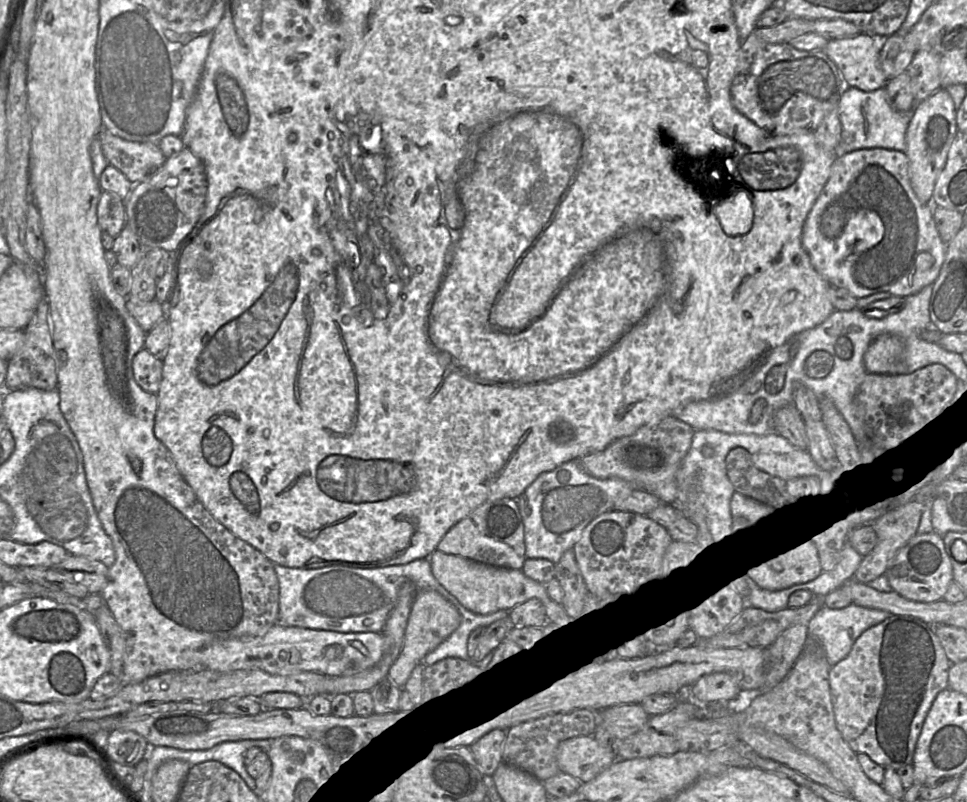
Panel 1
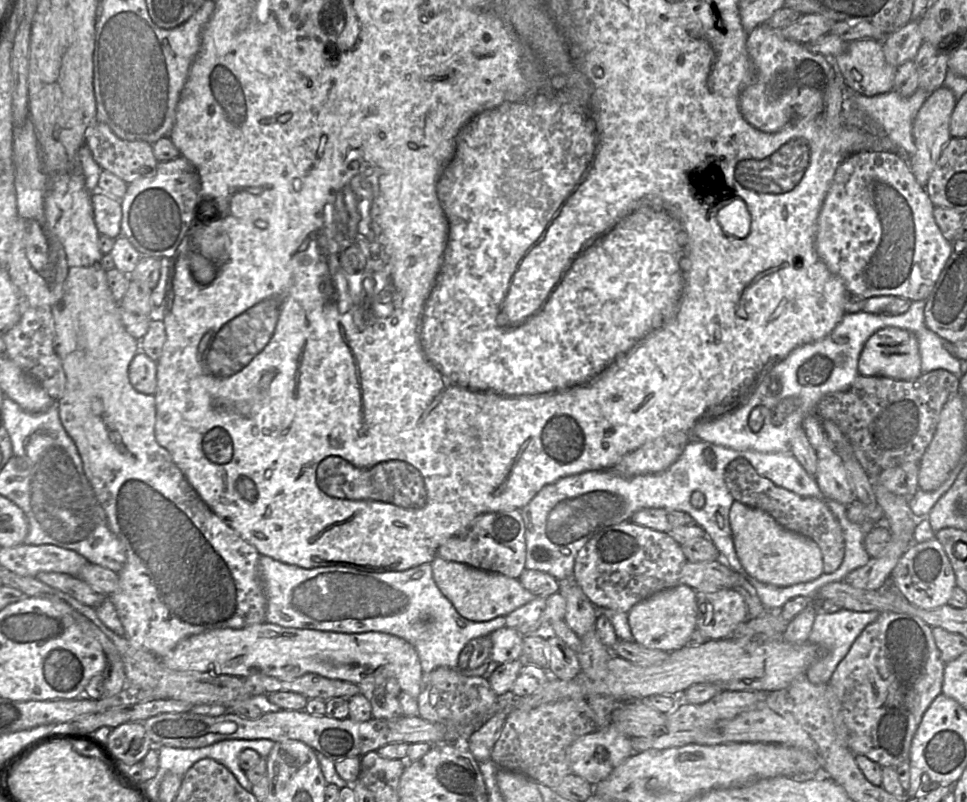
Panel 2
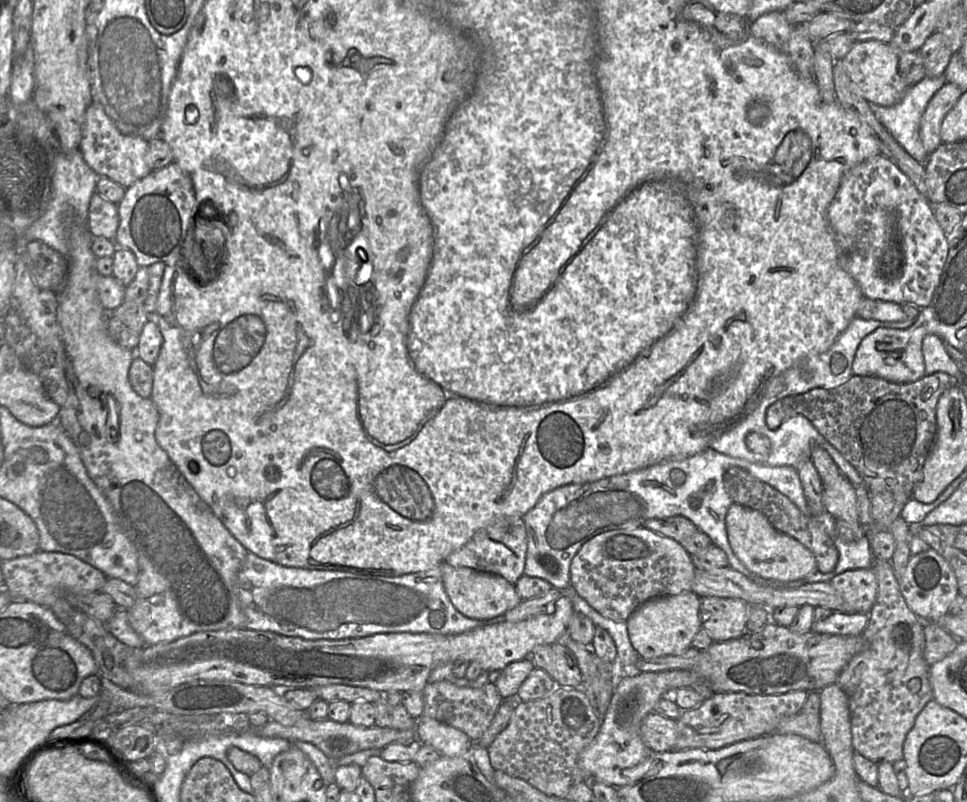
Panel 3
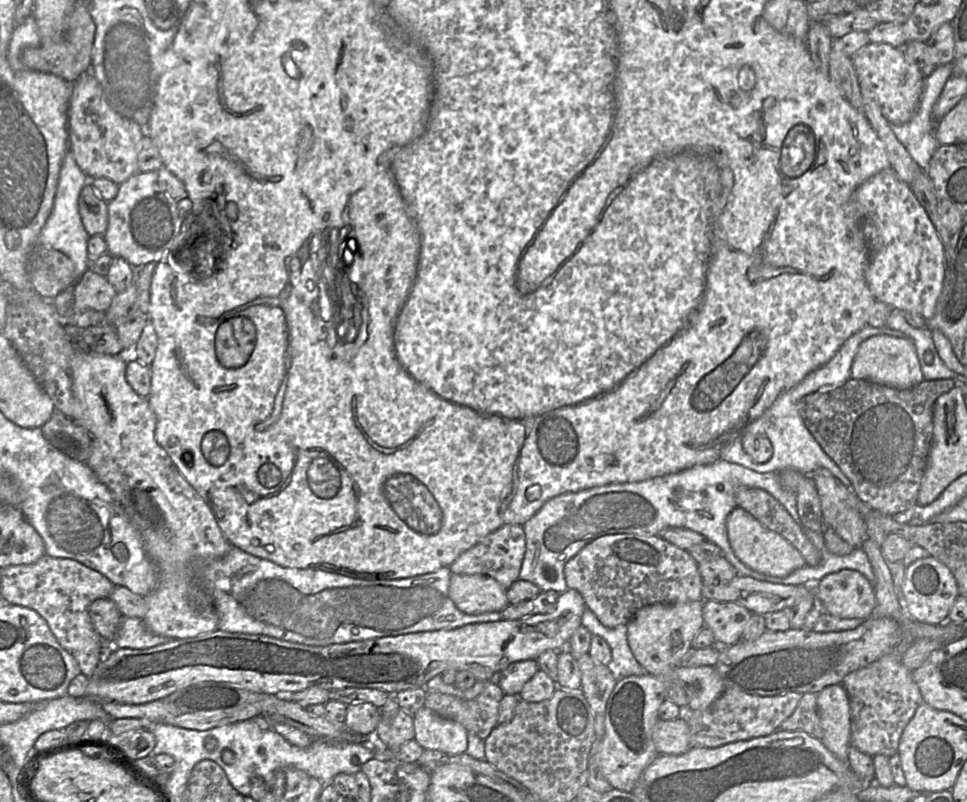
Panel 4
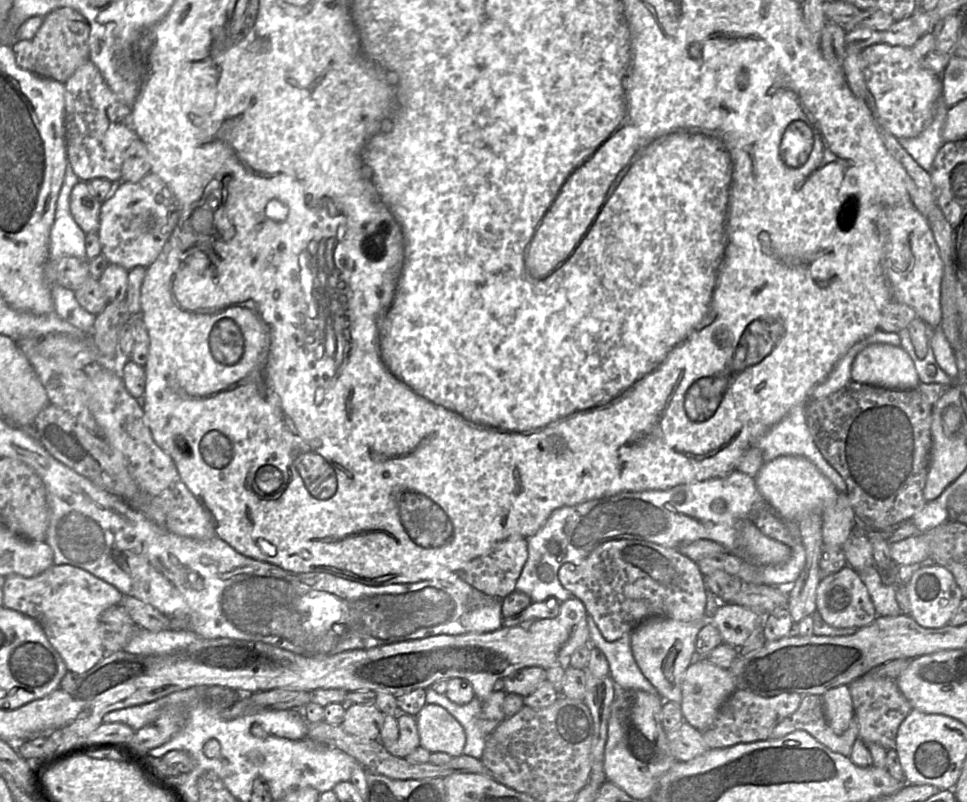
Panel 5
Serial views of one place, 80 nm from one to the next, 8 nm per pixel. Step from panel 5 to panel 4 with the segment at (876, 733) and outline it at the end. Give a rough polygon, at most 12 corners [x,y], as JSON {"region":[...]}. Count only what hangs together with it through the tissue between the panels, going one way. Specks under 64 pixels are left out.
{"region":[[900,641],[842,681],[851,745],[898,753],[923,699]]}

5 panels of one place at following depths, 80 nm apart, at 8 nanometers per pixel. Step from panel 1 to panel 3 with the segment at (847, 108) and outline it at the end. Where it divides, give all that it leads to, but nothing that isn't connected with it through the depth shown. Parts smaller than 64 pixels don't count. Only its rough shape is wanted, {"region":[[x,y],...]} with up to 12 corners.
{"region":[[925,77],[891,107],[870,104],[876,119],[919,163],[929,157],[921,118],[945,83]]}

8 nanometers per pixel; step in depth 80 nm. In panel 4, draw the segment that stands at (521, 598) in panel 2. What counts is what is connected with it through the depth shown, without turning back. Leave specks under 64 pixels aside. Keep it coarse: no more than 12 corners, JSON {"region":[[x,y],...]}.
{"region":[[452,573],[449,597],[470,615],[501,612],[507,589],[484,575]]}

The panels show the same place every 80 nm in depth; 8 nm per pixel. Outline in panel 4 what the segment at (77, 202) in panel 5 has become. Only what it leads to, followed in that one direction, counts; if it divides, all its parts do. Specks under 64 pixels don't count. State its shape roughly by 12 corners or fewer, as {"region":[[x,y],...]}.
{"region":[[90,182],[78,209],[88,235],[103,236],[108,202]]}

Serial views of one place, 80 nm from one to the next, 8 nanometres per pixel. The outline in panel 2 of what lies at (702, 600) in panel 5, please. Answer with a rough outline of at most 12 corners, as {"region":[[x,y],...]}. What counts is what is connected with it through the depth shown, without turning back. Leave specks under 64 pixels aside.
{"region":[[625,521],[575,557],[598,609],[628,613],[678,585],[686,561],[667,532]]}

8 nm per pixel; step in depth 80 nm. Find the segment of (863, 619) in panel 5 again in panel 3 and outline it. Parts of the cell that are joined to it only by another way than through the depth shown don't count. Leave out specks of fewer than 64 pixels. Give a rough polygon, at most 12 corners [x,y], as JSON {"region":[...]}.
{"region":[[873,568],[845,571],[830,583],[850,613],[869,613],[878,592]]}

